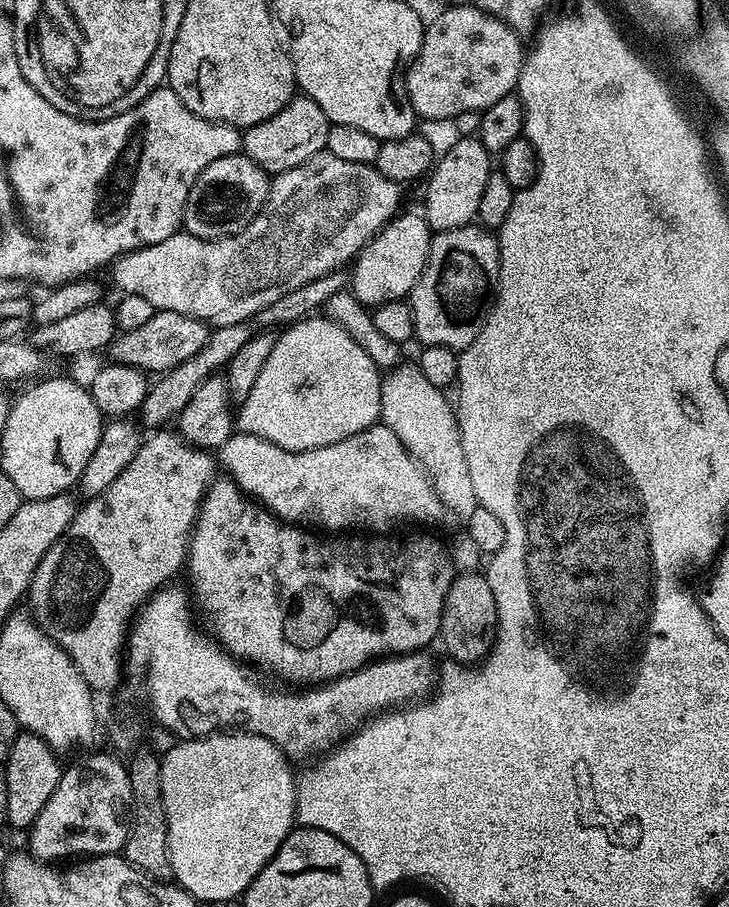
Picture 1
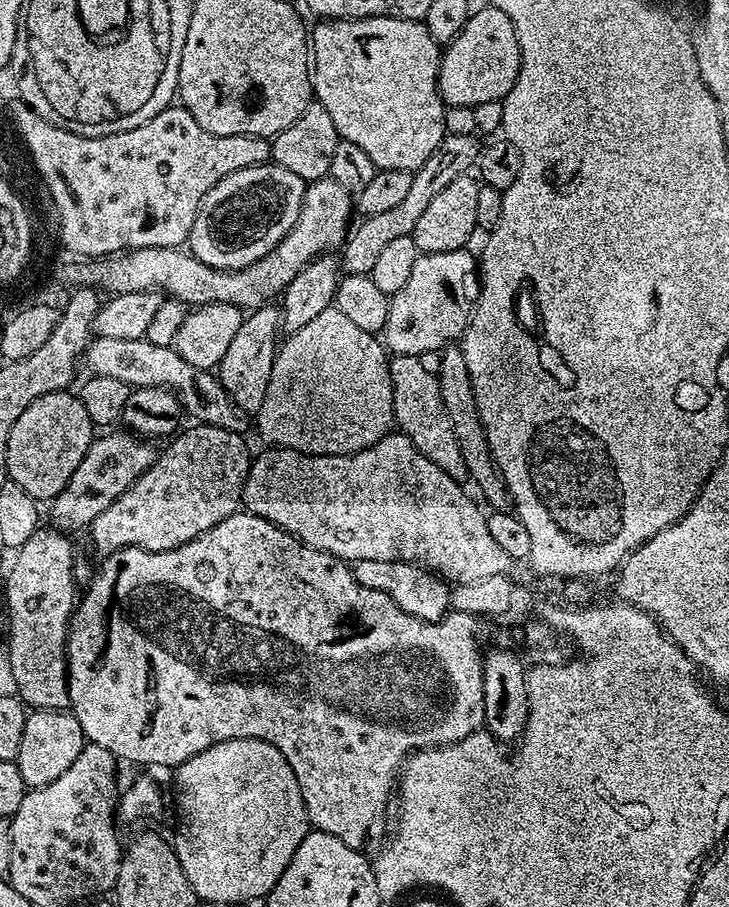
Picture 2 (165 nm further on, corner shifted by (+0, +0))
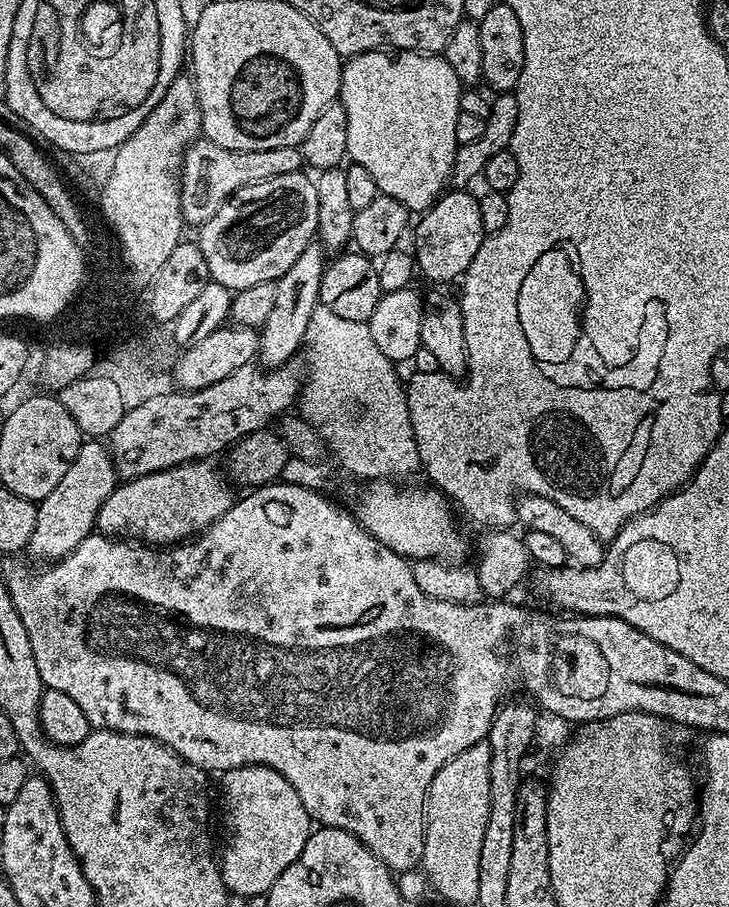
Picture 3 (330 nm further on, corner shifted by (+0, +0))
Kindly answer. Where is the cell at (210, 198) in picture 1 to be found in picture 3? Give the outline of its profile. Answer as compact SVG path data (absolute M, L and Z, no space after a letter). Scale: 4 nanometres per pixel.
M298 171L294 174L278 174L278 178L266 178L266 182L254 182L250 186L235 192L226 202L222 202L222 206L218 206L218 214L214 214L214 218L210 218L204 224L199 225L200 237L198 237L198 243L202 250L202 258L206 258L209 277L215 283L233 290L239 290L250 286L258 286L262 282L278 281L282 278L282 274L286 274L286 270L290 270L290 266L294 266L294 262L300 257L302 250L306 250L306 246L313 243L314 237L317 235L316 227L318 226L318 190L313 177L304 175L303 171Z

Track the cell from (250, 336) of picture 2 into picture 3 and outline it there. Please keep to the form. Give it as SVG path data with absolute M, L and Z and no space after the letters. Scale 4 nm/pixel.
M313 242L302 250L302 254L282 274L282 278L275 281L278 298L274 298L274 310L270 310L270 318L266 318L260 337L260 351L258 360L265 369L283 368L296 351L301 351L304 344L306 326L310 326L310 314L314 314L316 305L320 303L320 287L322 274L326 267L325 249L319 243Z

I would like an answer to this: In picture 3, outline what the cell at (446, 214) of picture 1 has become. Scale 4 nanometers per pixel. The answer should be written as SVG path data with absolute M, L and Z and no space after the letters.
M448 190L441 195L440 199L415 221L414 232L416 228L416 248L414 255L416 257L416 266L419 275L425 276L428 280L456 280L463 277L464 272L474 262L474 254L478 254L478 246L482 246L485 238L485 230L482 226L482 214L478 211L480 205L479 199L471 196L468 190Z

